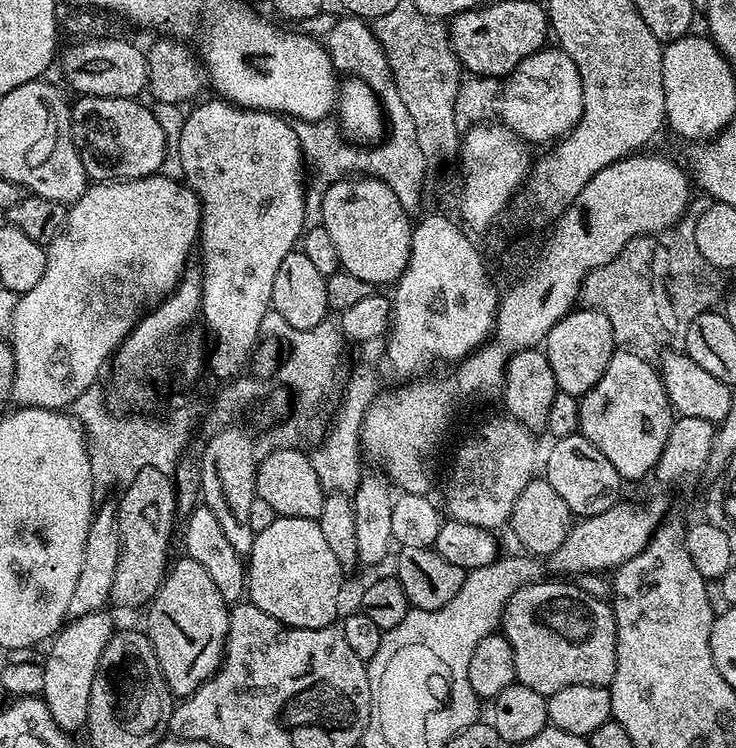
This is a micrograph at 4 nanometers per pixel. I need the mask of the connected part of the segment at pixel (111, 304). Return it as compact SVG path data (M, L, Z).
M157 174L155 176L147 176L146 178L138 178L137 180L113 180L111 182L96 182L93 183L86 191L83 192L80 197L72 203L67 209L64 224L60 227L59 234L53 238L52 243L47 245L46 251L48 257L46 258L46 270L42 274L41 280L38 281L38 286L34 286L34 290L23 293L17 300L19 300L14 308L12 314L12 336L10 335L10 343L14 350L15 358L15 378L14 385L11 386L11 401L17 407L25 408L42 408L42 409L54 409L56 411L67 409L71 407L72 403L77 400L78 395L84 393L88 388L93 387L97 383L97 376L101 372L103 366L107 365L107 362L115 355L115 351L119 348L121 342L132 332L132 328L137 322L144 316L145 312L151 311L161 300L169 296L172 291L176 288L177 284L180 283L180 278L185 271L188 262L188 251L193 251L194 245L197 243L200 235L200 199L194 195L192 189L187 184L179 180L171 180L166 175Z

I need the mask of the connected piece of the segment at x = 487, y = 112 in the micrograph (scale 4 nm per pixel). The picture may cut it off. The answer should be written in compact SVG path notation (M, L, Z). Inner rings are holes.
M546 46L528 55L511 75L503 79L500 94L497 84L495 77L480 77L480 92L474 92L476 100L480 98L480 123L496 119L514 130L525 143L548 144L561 139L575 128L584 115L582 80L578 66L558 46Z

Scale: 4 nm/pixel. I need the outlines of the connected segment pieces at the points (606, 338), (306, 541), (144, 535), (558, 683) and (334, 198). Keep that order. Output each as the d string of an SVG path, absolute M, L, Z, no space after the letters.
M577 307L567 312L553 326L542 341L542 350L550 362L550 370L554 370L556 387L566 394L583 396L589 392L602 378L606 366L618 345L614 338L614 330L610 326L610 318L596 308Z
M277 516L274 522L270 522L270 526L266 526L266 530L255 533L253 549L246 556L246 571L247 599L254 606L258 606L258 610L270 614L270 618L278 618L278 622L291 628L327 628L337 623L340 583L343 582L345 573L334 555L334 550L330 550L330 542L326 542L317 521L310 518Z
M143 468L123 489L124 497L116 504L116 517L120 523L120 553L118 554L118 568L114 570L111 603L121 604L124 608L136 608L147 605L156 591L160 589L160 582L169 567L168 547L172 544L172 527L178 519L176 511L176 490L172 476L162 474L162 470Z
M579 583L526 584L512 595L504 607L502 634L510 642L516 683L530 686L538 694L550 697L566 686L607 686L616 669L616 619L608 600L586 594Z
M353 175L323 189L321 225L338 249L340 267L354 278L375 286L395 285L410 262L413 221L384 181Z

